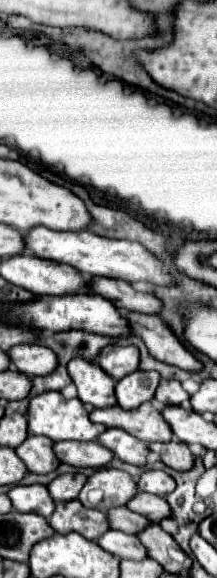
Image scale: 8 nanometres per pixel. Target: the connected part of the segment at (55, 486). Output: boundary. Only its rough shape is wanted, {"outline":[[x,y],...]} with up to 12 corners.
{"outline":[[60,474],[46,488],[54,502],[74,500],[84,474]]}

